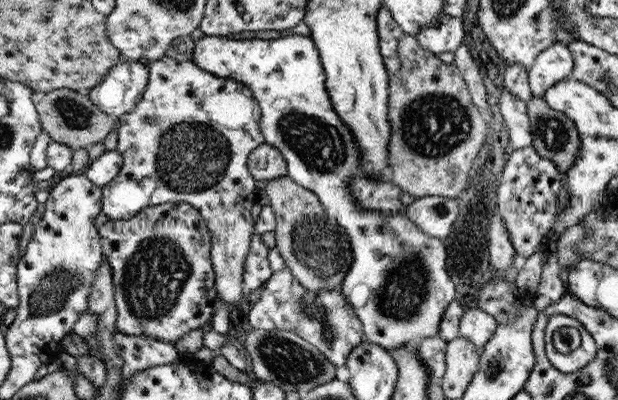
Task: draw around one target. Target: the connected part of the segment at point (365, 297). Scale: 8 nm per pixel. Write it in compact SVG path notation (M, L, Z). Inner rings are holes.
M205 35L196 42L194 64L213 76L242 81L257 97L261 105L261 131L265 142L277 148L286 159L286 176L296 184L312 191L325 211L336 218L348 235L353 261L345 282L341 285L346 304L362 321L363 340L387 349L400 349L411 340L426 339L438 335L438 325L446 307L455 300L456 286L446 270L448 252L442 240L427 235L404 212L388 214L385 211L359 207L348 192L349 178L362 178L365 172L359 163L359 144L350 127L333 107L333 99L326 88L325 68L316 42L310 36L288 35L279 39L230 39Z

